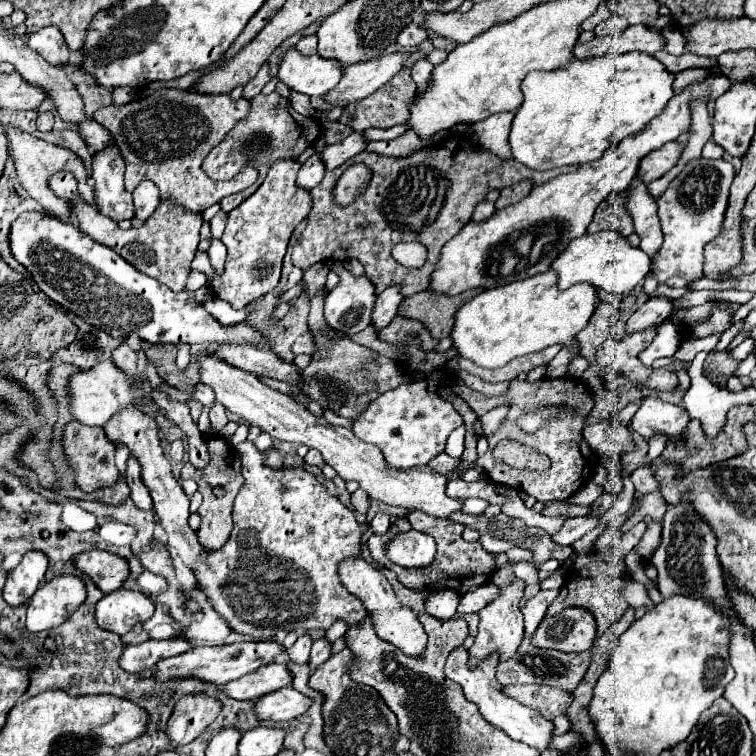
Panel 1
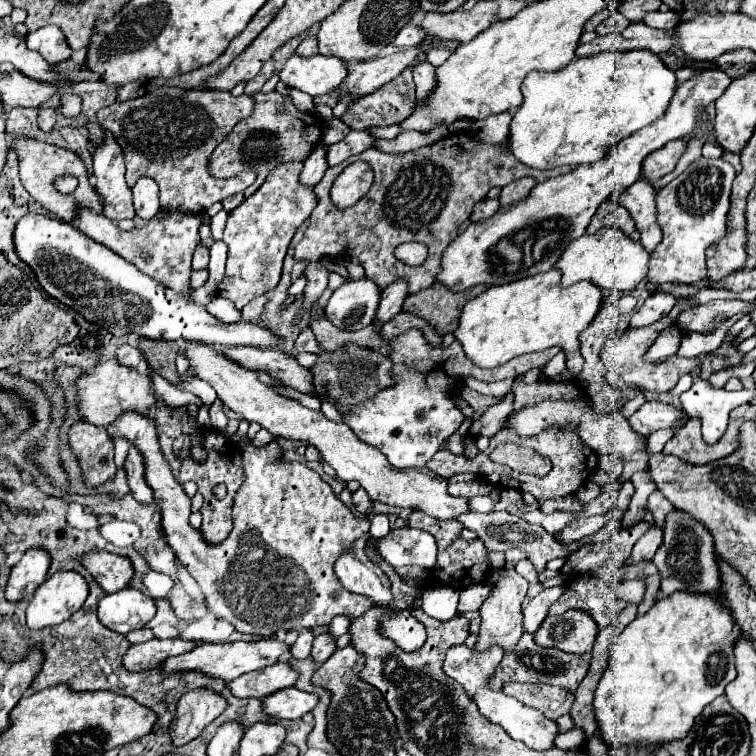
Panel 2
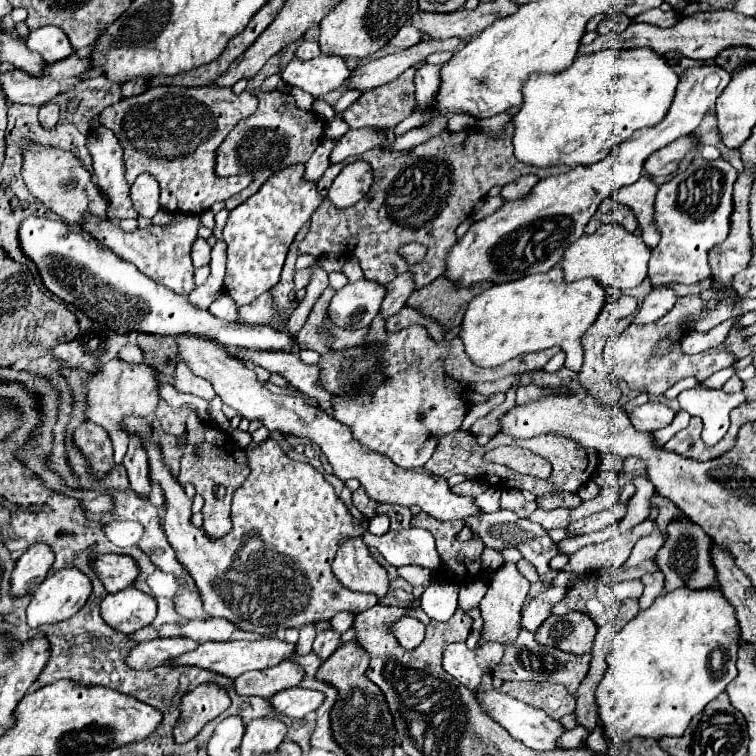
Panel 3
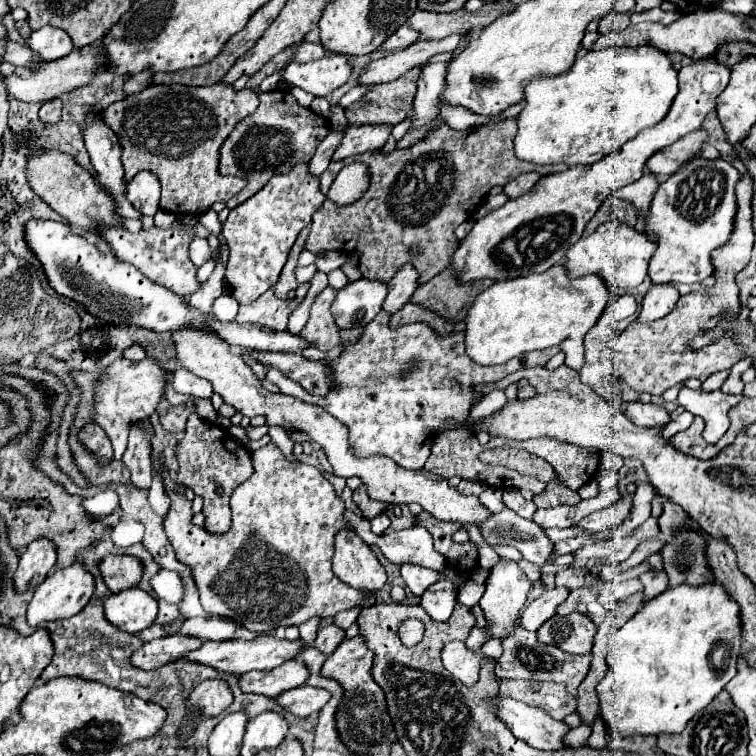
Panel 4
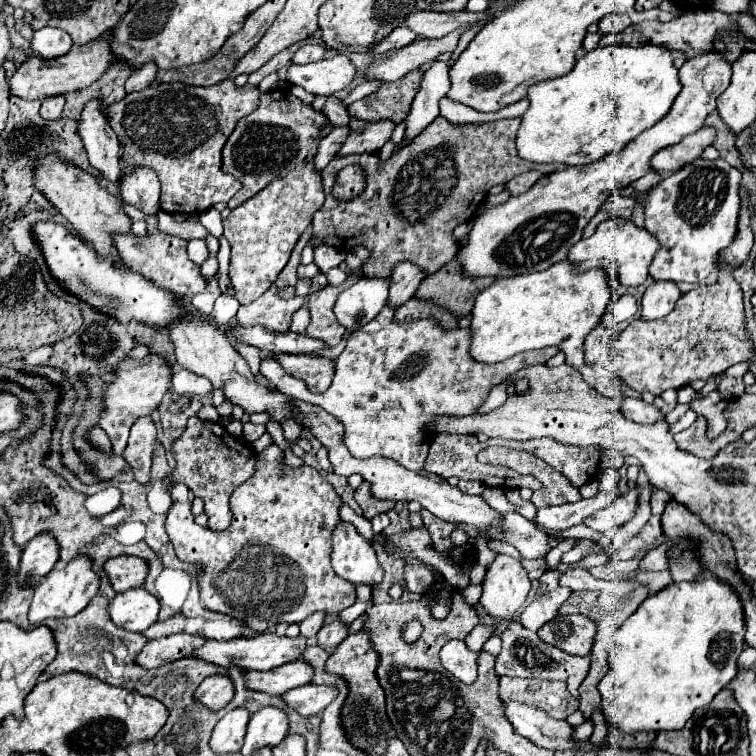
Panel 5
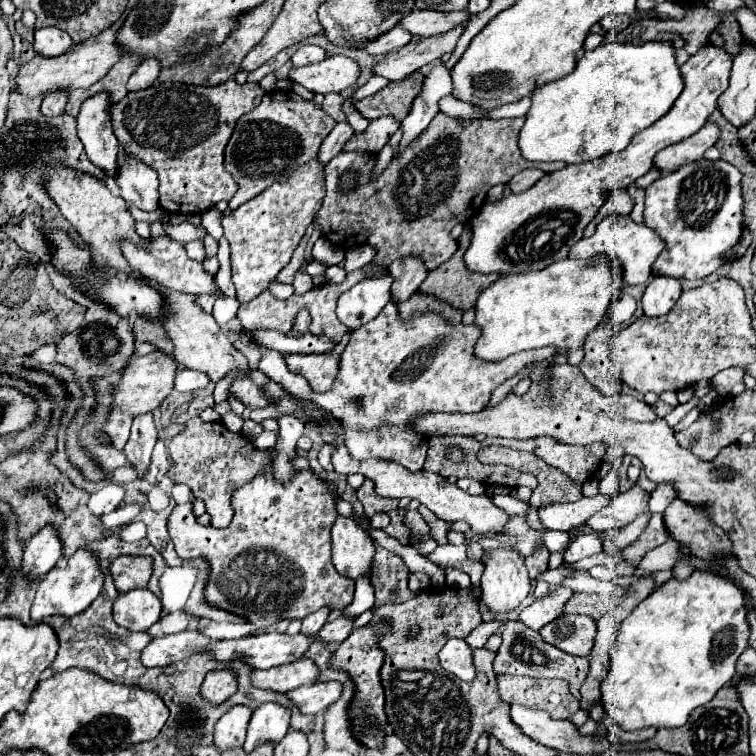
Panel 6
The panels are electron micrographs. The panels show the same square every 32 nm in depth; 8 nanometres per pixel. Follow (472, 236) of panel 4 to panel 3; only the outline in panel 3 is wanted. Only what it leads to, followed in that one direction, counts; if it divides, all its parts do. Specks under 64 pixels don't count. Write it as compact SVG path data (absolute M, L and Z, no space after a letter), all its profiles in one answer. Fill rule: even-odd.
M706 62L700 66L684 68L674 102L668 110L668 116L664 116L660 124L636 132L632 140L626 140L624 144L620 144L620 148L592 166L576 166L570 172L540 180L524 198L506 202L494 214L474 222L470 230L452 246L452 252L448 252L446 278L458 286L470 286L484 280L498 284L536 272L548 272L552 266L560 264L566 248L584 234L588 220L594 216L602 200L616 194L622 186L634 184L642 176L644 162L652 152L668 146L680 136L692 134L700 126L706 112L714 108L716 98L722 94L728 82L728 72L718 64ZM528 244L532 244L534 248L538 244L544 244L542 258L536 258L534 250L530 250L530 256L526 256Z

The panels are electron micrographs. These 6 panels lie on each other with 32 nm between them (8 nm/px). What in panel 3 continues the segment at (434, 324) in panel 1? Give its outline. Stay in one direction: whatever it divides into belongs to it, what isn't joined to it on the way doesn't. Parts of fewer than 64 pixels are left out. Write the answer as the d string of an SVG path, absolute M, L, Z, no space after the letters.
M438 276L428 284L426 288L416 290L406 306L416 306L424 314L436 318L444 328L460 326L464 312L474 296L484 292L492 282L478 282L468 288L458 288L454 282L450 282L444 276Z

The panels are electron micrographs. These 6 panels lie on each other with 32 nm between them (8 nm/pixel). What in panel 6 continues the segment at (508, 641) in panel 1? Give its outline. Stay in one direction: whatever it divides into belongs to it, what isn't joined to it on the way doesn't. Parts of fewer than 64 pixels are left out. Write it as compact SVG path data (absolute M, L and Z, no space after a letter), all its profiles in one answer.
M494 548L488 552L480 578L482 602L494 612L516 608L530 592L524 556L518 550Z

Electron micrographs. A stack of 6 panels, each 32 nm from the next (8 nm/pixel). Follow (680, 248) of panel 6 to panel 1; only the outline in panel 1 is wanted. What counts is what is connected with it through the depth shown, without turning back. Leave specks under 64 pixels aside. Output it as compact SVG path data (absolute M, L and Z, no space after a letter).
M692 160L668 184L664 194L656 198L658 218L662 222L664 242L652 258L650 276L658 282L682 278L686 284L704 278L704 246L722 234L724 214L728 208L730 184L734 180L734 166L726 160Z

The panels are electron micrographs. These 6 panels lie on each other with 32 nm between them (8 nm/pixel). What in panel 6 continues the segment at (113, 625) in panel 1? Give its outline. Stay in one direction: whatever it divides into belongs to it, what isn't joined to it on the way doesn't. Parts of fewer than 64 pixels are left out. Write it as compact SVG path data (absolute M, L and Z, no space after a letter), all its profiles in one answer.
M148 588L120 594L114 602L114 620L132 632L148 630L160 620L160 616L162 602Z

